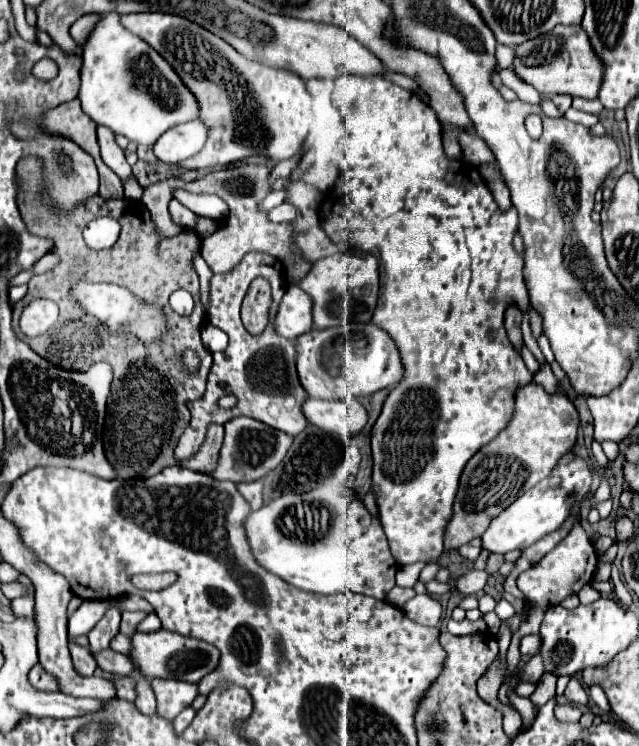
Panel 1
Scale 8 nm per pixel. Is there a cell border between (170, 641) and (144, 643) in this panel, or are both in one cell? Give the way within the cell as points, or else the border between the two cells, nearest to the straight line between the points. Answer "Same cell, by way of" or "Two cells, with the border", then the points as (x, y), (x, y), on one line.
Same cell, by way of (171, 642)

